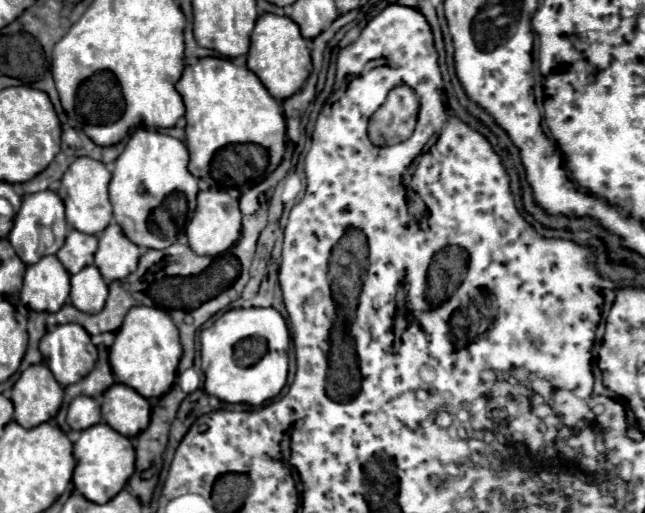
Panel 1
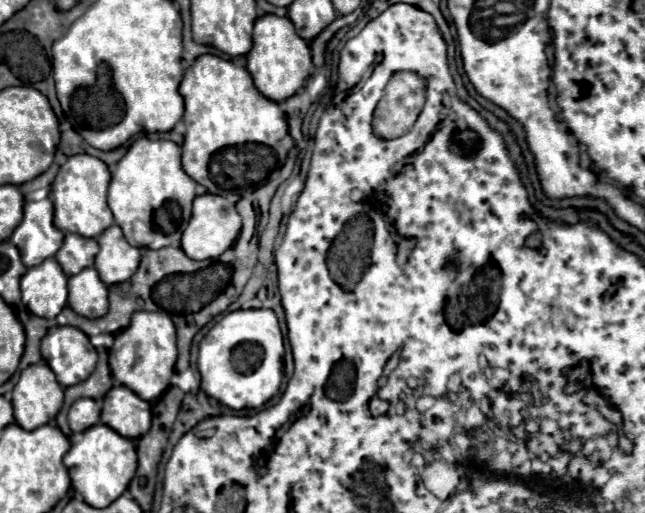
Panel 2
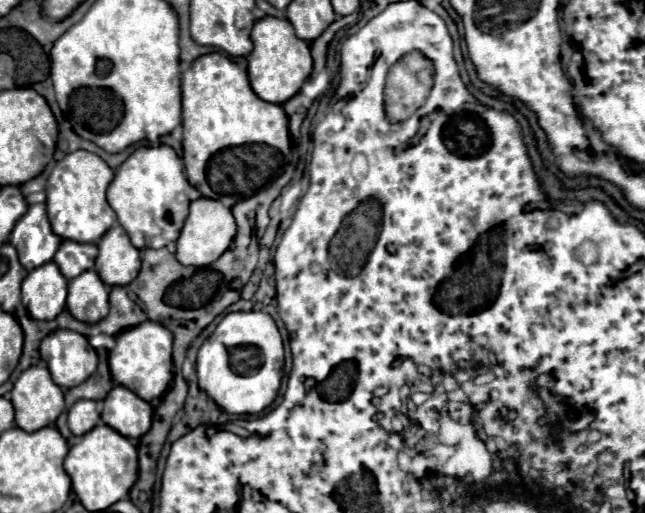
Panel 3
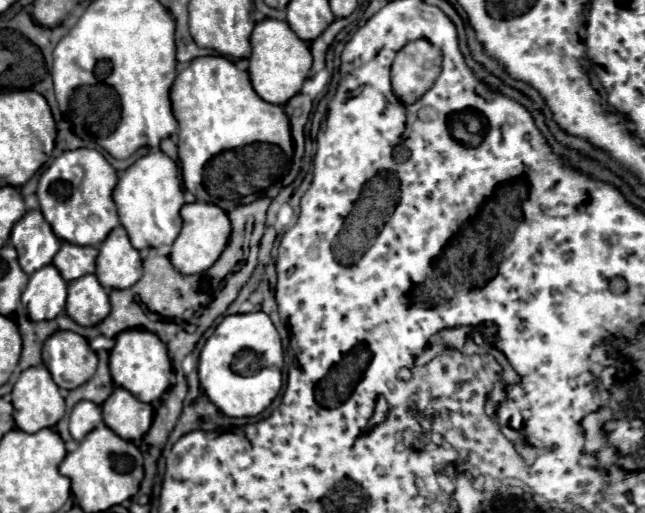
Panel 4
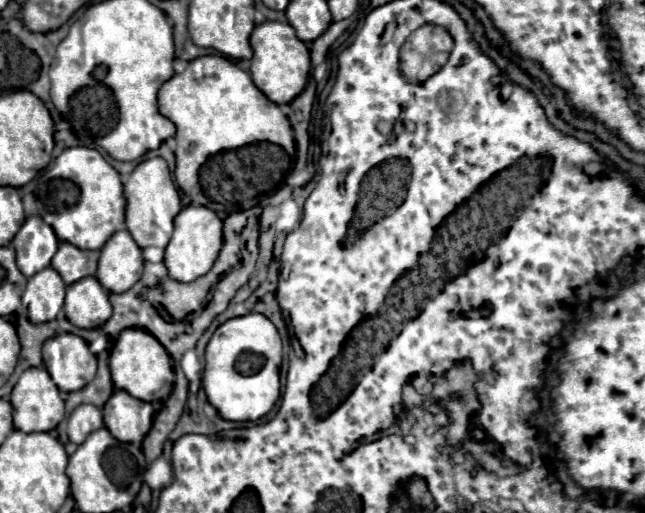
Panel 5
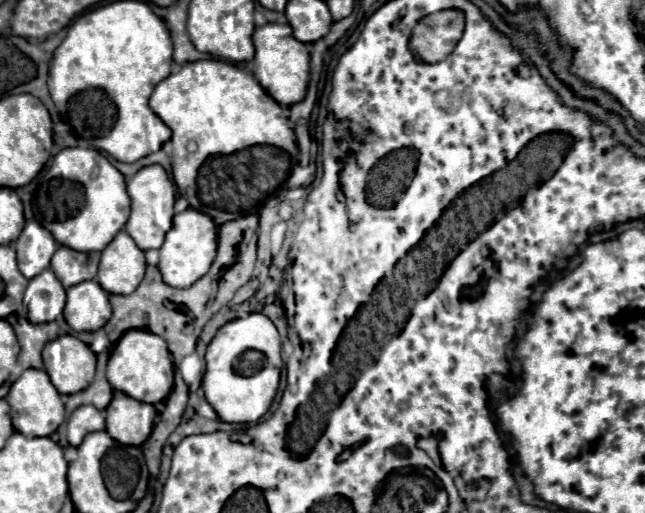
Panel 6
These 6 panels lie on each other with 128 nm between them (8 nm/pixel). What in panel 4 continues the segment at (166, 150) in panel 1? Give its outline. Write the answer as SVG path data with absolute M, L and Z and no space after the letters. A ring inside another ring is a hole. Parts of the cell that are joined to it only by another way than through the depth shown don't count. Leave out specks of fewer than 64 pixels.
M160 150L138 158L128 170L120 174L118 186L114 190L114 202L118 206L120 222L126 228L132 246L140 250L142 261L148 257L151 249L160 256L170 257L174 238L182 228L180 208L184 206L184 194L179 176L177 164Z

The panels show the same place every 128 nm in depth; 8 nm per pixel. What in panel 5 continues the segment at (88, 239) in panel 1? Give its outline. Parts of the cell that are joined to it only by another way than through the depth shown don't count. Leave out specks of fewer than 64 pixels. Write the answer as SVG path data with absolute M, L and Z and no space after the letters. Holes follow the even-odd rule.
M62 242L56 256L52 258L52 268L56 268L64 284L72 284L80 278L94 276L98 258L98 250L80 250L68 242Z

